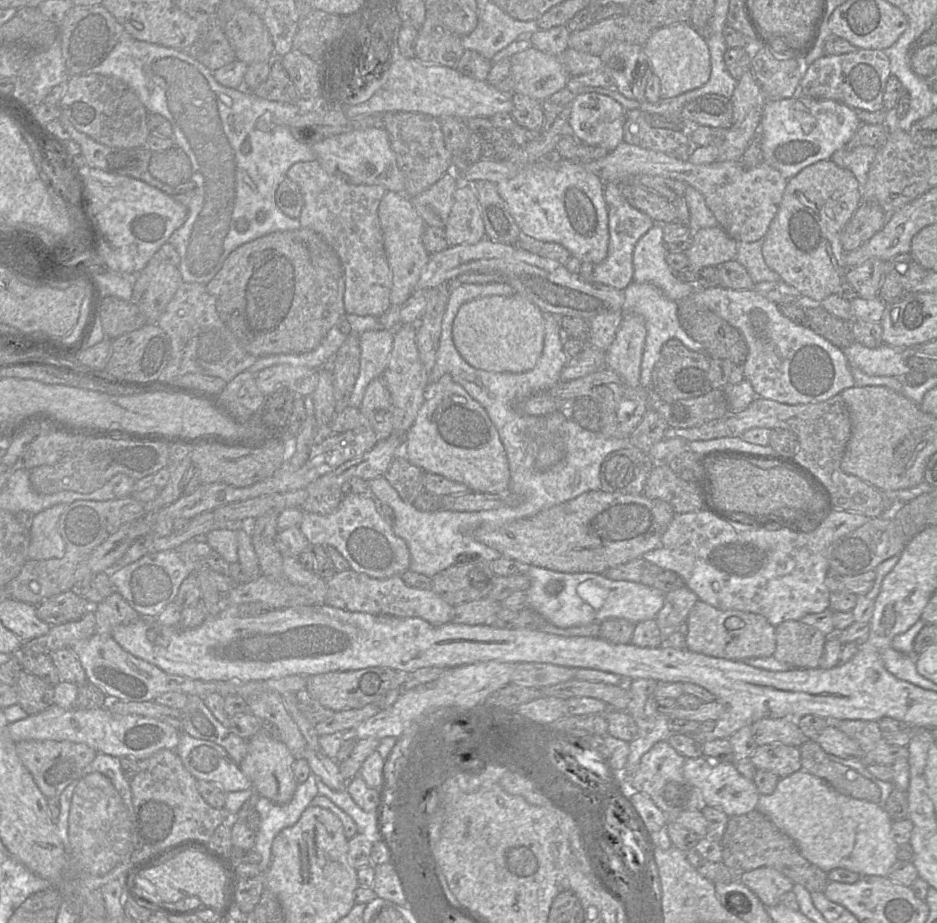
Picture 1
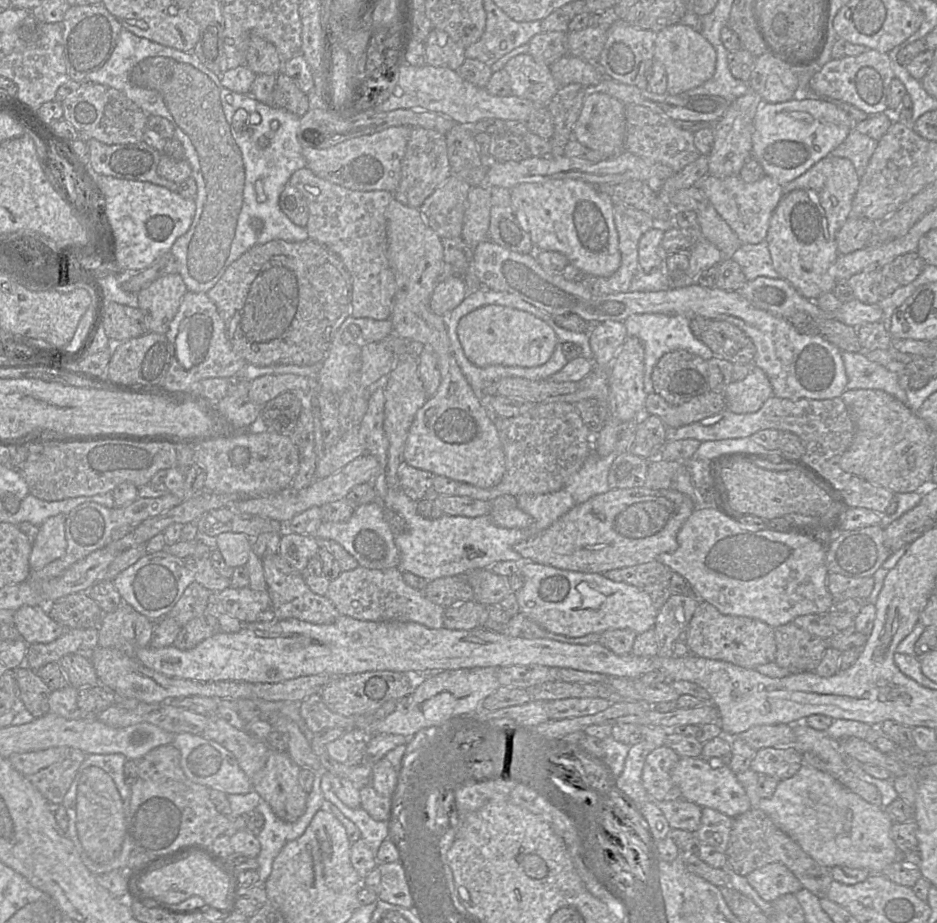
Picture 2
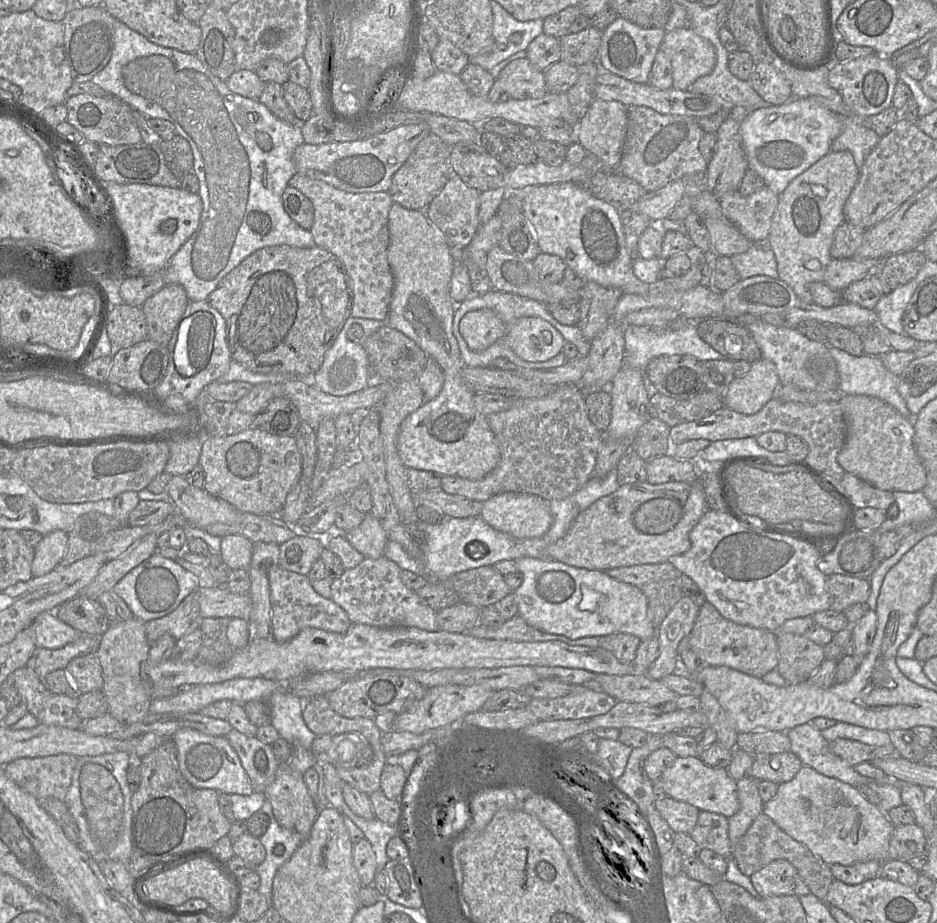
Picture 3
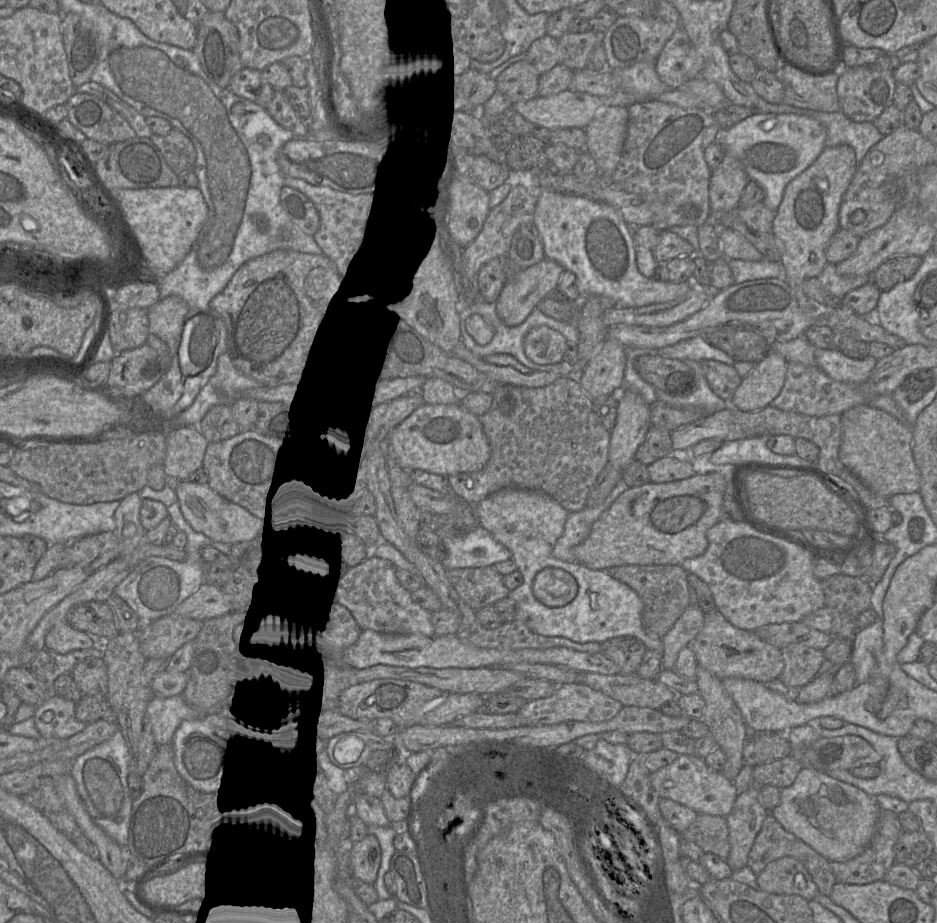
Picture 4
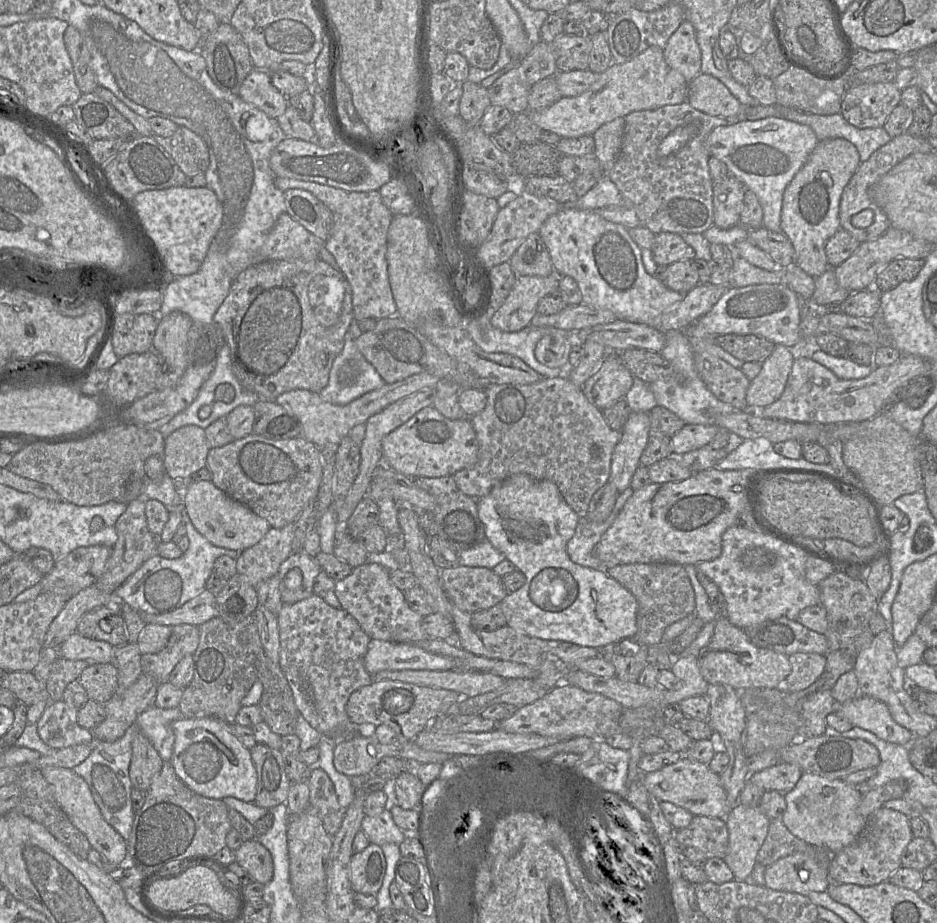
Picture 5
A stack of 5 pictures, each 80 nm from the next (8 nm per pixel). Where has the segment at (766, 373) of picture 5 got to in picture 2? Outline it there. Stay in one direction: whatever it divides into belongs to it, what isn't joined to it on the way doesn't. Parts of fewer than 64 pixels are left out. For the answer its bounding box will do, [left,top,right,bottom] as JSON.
[724,365,773,414]

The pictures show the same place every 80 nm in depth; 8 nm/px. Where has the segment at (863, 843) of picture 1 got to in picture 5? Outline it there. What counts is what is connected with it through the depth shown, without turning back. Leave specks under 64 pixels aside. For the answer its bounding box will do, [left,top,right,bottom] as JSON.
[782,771,868,854]

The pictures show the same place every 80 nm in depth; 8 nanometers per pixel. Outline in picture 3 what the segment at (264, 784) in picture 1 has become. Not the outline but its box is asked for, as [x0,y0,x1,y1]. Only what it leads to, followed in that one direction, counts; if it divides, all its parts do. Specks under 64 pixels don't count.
[263,764,320,840]

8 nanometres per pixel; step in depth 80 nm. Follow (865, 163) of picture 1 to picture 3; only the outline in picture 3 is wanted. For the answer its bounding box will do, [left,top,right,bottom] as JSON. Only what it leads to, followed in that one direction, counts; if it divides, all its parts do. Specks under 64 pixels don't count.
[831,117,881,169]

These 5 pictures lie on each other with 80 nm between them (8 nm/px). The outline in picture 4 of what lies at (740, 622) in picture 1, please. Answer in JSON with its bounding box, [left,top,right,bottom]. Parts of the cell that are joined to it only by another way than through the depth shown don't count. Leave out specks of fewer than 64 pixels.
[689,608,784,683]

